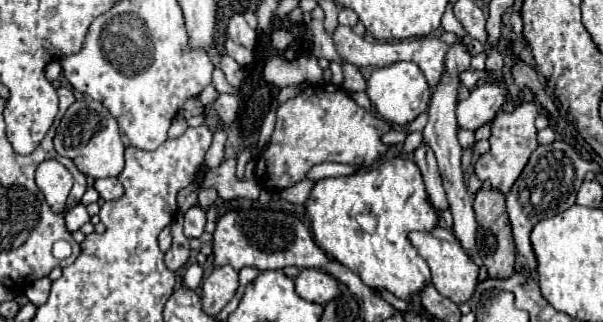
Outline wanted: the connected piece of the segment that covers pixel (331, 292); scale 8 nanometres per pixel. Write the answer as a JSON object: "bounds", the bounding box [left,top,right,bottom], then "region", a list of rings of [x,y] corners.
{"bounds":[294,269,338,305],"region":[[[302,269],[294,281],[296,281],[298,295],[318,305],[326,305],[338,295],[336,279],[318,269]]]}

